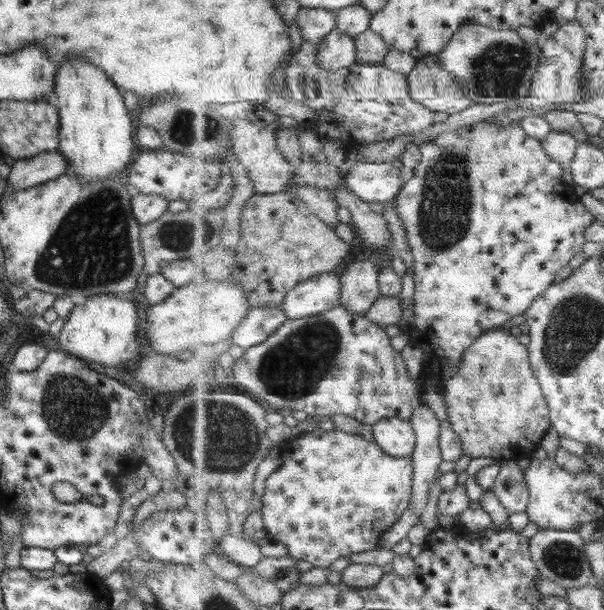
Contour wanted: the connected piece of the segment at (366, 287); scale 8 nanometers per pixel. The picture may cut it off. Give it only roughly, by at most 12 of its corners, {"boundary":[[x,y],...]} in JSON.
{"boundary":[[370,260],[343,272],[341,305],[365,315],[382,296]]}

